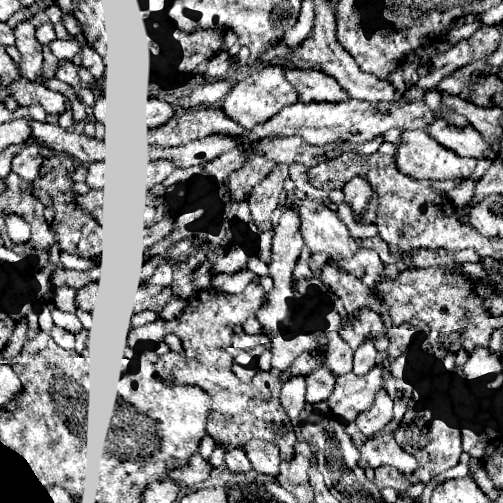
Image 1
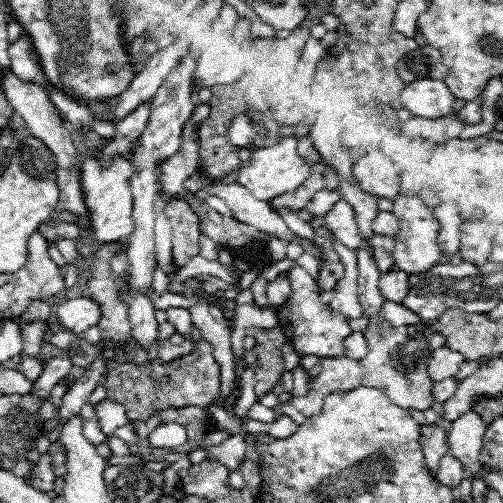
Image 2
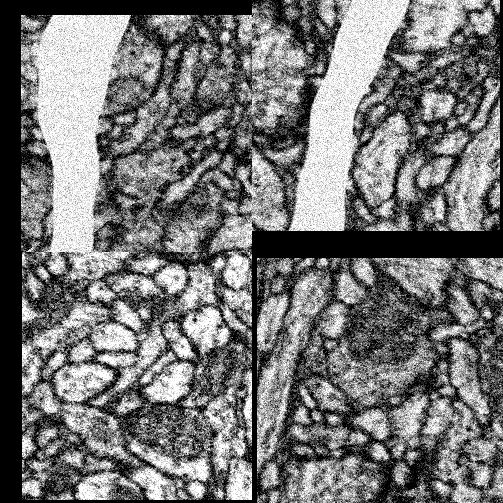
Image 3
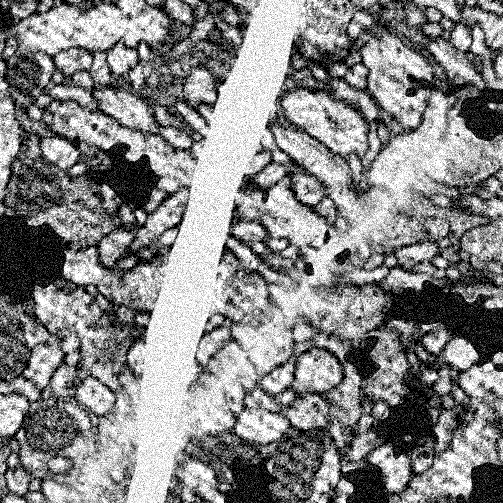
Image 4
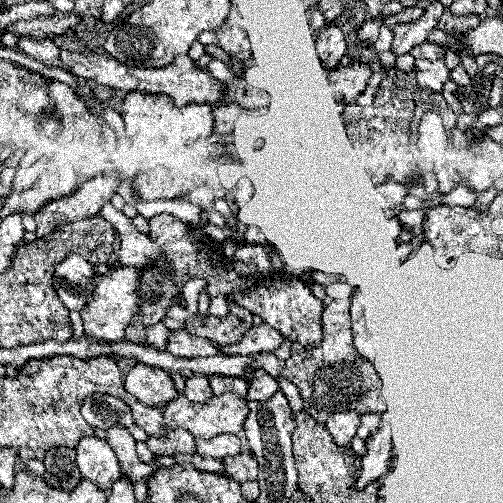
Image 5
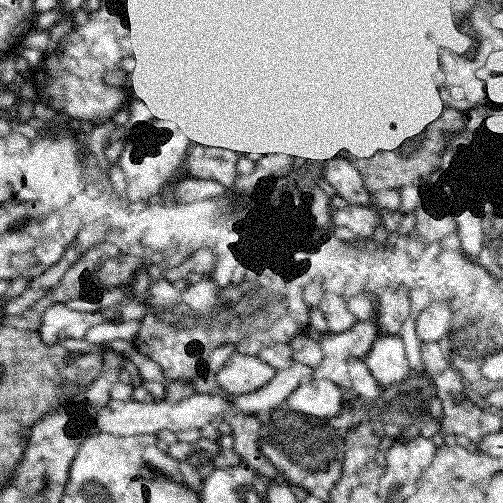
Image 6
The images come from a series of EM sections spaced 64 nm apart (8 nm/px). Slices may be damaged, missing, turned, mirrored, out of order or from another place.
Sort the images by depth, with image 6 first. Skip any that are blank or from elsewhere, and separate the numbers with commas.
6, 3, 4, 1, 2, 5

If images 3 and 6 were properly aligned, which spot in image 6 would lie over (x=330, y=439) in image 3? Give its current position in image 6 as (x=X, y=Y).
(x=334, y=215)

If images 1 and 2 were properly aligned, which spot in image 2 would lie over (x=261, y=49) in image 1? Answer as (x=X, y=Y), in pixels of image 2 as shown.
(x=63, y=192)

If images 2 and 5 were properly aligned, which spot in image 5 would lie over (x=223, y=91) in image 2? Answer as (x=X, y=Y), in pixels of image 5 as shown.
(x=23, y=253)

